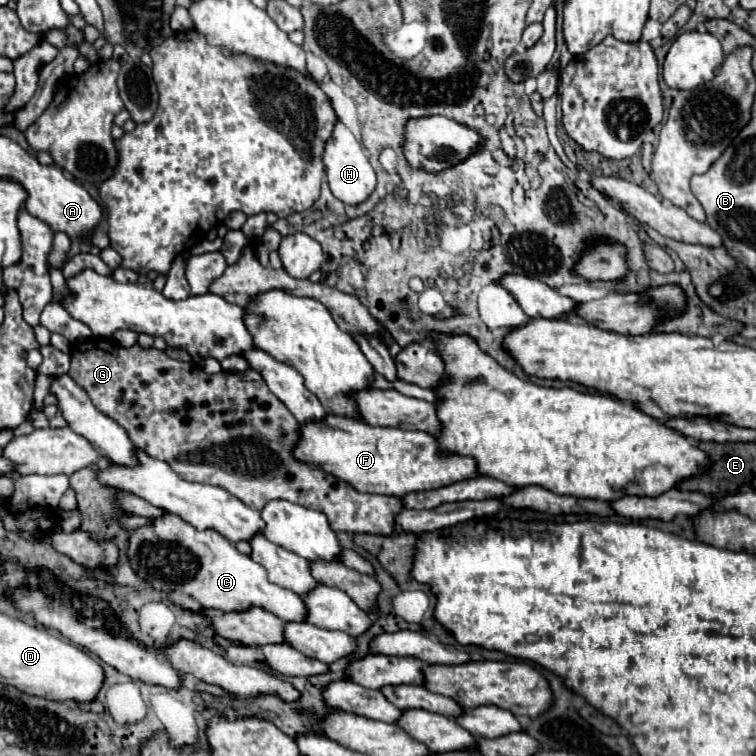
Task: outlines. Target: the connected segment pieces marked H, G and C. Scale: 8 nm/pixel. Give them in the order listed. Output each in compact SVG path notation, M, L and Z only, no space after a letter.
M341 122L335 126L333 136L327 140L325 146L325 156L323 162L327 166L327 182L331 186L331 192L335 194L335 198L339 198L345 204L361 204L367 200L367 196L371 196L371 192L377 186L377 178L375 178L375 170L369 164L367 156L363 154L359 142L355 140L355 136L351 134L351 130L347 126L343 126Z
M91 338L73 346L69 376L89 394L103 414L111 416L129 432L129 438L141 450L151 458L167 462L177 476L183 476L183 480L223 488L255 510L261 510L267 500L287 500L305 508L315 508L327 514L335 532L381 536L393 536L399 532L395 518L405 508L401 498L357 492L351 484L323 472L321 468L293 458L293 450L301 438L301 426L271 394L263 380L245 380L241 372L207 374L199 364L173 360L157 348L141 348L139 344L123 348L105 338Z
M167 514L153 520L151 526L133 530L127 556L131 568L155 590L187 594L205 608L243 612L251 606L259 606L285 622L305 622L307 618L303 598L287 588L271 584L261 564L237 552L233 542L223 538L217 530L201 532L175 514Z

